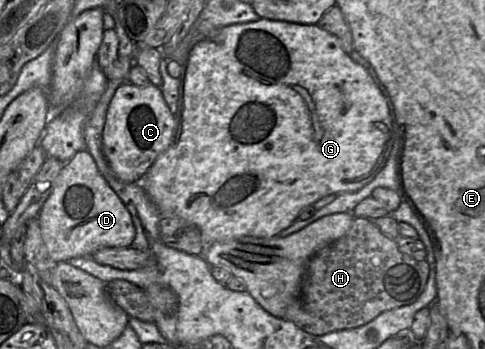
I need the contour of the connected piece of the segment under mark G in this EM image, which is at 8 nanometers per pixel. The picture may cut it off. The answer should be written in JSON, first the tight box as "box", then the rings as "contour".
{"box":[137,18,393,247],"contour":[[[260,18],[259,20],[254,22],[232,24],[222,28],[218,28],[217,31],[210,32],[210,34],[207,35],[206,38],[201,39],[191,48],[185,67],[181,67],[178,92],[179,96],[177,111],[175,113],[175,136],[169,147],[158,157],[152,167],[140,178],[137,183],[143,188],[150,200],[156,205],[162,215],[162,218],[178,217],[196,225],[201,231],[205,247],[216,242],[226,242],[245,236],[256,238],[276,237],[281,231],[291,226],[292,223],[297,220],[298,215],[306,206],[313,205],[319,199],[330,194],[338,195],[346,192],[356,192],[363,188],[366,184],[372,181],[377,173],[381,170],[392,149],[393,126],[390,117],[387,97],[383,89],[377,82],[369,67],[363,67],[354,62],[351,57],[346,52],[344,52],[338,38],[320,28],[317,24],[296,24],[291,22]]]}

